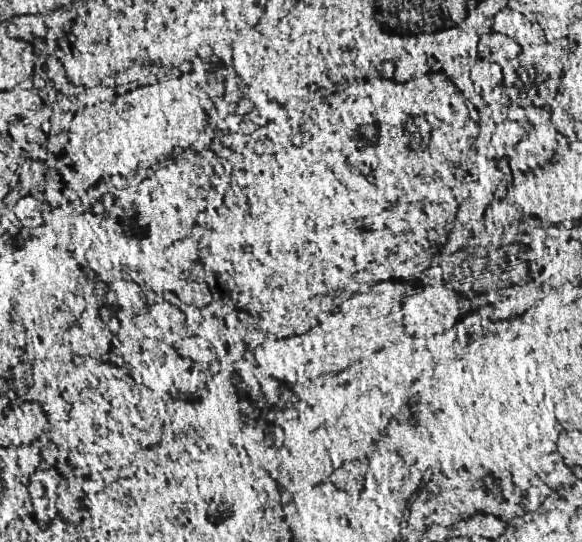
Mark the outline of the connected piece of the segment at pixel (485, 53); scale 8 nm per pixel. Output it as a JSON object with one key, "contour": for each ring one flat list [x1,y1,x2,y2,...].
{"contour":[[491,30,487,34,483,34,481,42,479,42,479,56,497,64,503,64,511,58,515,58,521,52,521,46,511,40,505,34,499,34,497,30]]}

